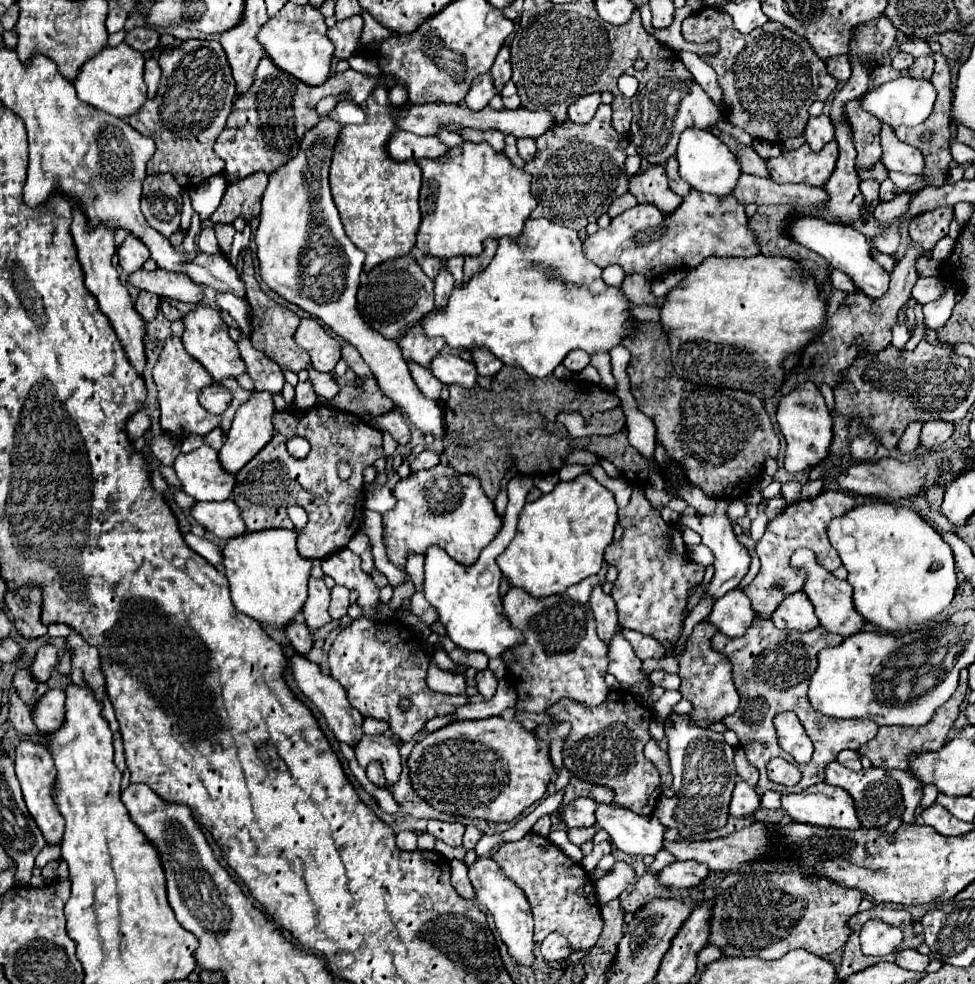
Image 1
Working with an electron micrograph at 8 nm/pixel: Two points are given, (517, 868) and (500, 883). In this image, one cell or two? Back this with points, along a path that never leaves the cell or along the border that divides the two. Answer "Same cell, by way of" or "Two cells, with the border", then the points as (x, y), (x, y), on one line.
Two cells, with the border (490, 855), (491, 859), (501, 867), (503, 873), (510, 877), (512, 882), (515, 882), (525, 893), (534, 917), (534, 948), (538, 950)

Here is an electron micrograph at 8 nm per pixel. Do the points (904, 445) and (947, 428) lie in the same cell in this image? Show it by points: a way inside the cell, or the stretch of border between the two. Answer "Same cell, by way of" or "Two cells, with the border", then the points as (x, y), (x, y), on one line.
Two cells, with the border (919, 451), (920, 436), (923, 424)

